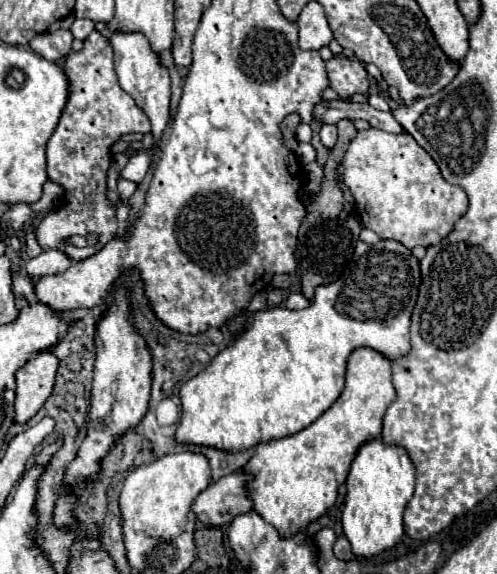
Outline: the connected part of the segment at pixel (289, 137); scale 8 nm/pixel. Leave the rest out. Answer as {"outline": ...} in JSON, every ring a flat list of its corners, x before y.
{"outline":[[297,113,287,115,287,117,285,117,285,121,281,123,281,131,283,131,285,145,287,145,291,151,295,151,295,149,299,147,299,141,295,139,295,129,297,129,297,125,299,125,299,123,301,123,301,119,299,119,299,115,297,115]]}

